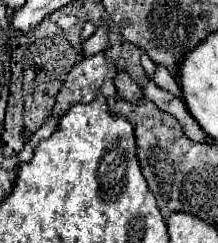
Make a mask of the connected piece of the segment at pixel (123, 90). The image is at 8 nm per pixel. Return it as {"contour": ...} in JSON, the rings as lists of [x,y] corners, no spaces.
{"contour":[[[117,72],[117,76],[115,76],[115,86],[117,86],[117,90],[119,90],[119,96],[125,98],[125,100],[129,100],[129,102],[133,102],[133,104],[145,100],[141,88],[139,88],[127,74],[123,74],[123,72]]]}

